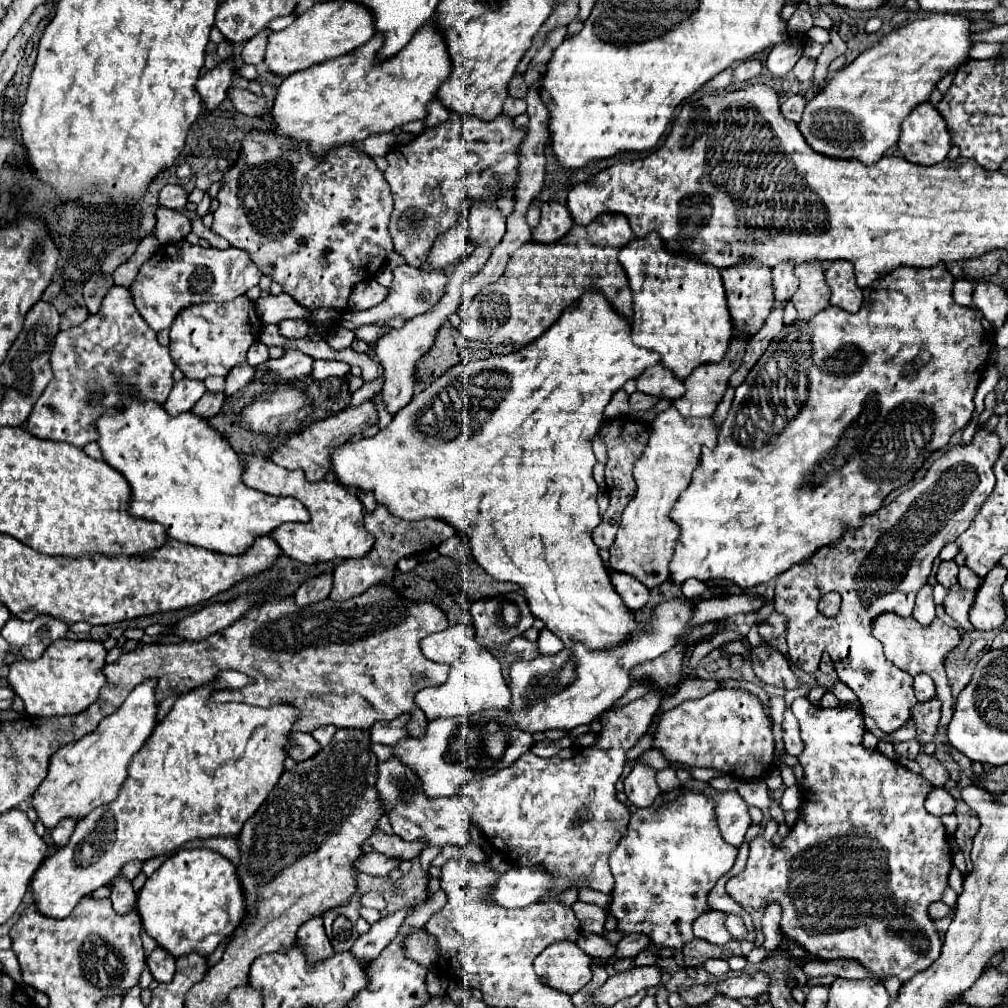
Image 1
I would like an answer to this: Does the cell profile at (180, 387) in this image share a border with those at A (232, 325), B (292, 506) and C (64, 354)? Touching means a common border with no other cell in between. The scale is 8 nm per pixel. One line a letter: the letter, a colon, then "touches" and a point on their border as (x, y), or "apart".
A: touches (194, 378)
B: touches (174, 414)
C: touches (169, 393)

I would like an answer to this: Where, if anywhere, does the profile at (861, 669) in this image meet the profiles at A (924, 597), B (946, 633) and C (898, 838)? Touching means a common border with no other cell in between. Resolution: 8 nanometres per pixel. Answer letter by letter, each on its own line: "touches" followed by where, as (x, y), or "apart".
A: touches (915, 596)
B: touches (883, 645)
C: touches (860, 710)

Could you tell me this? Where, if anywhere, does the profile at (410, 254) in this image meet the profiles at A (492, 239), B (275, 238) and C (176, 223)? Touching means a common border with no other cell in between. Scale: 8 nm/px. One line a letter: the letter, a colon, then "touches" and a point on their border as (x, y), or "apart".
A: touches (479, 202)
B: touches (391, 211)
C: apart

